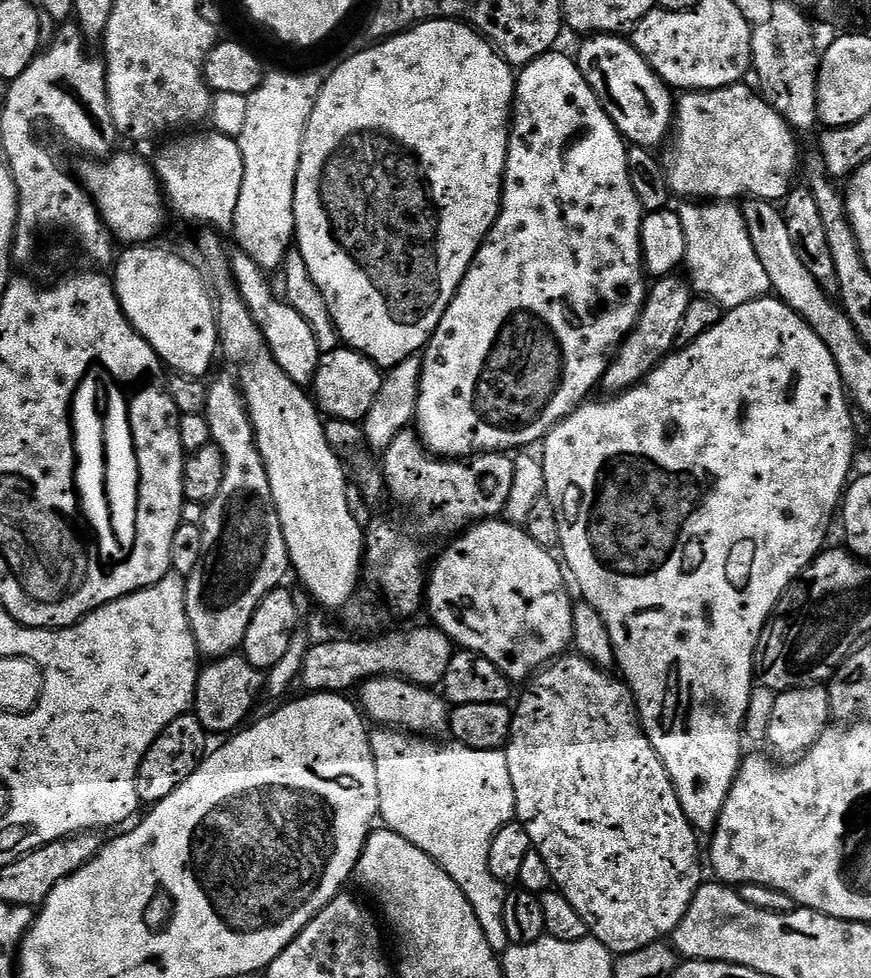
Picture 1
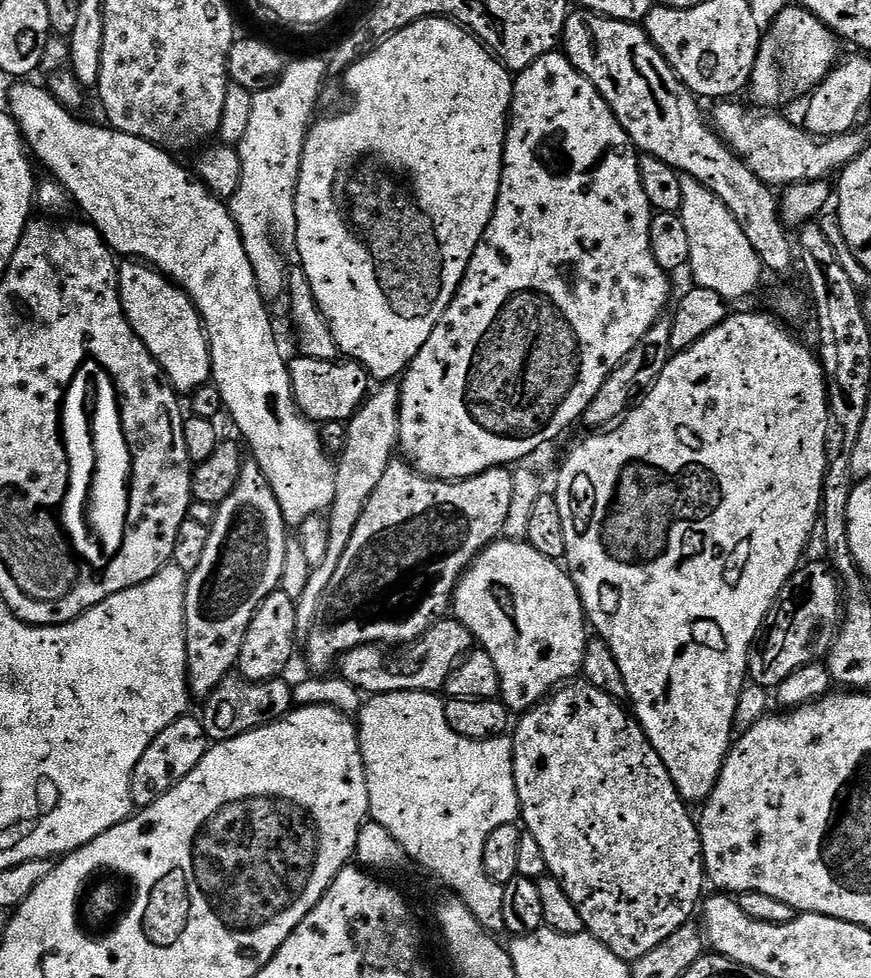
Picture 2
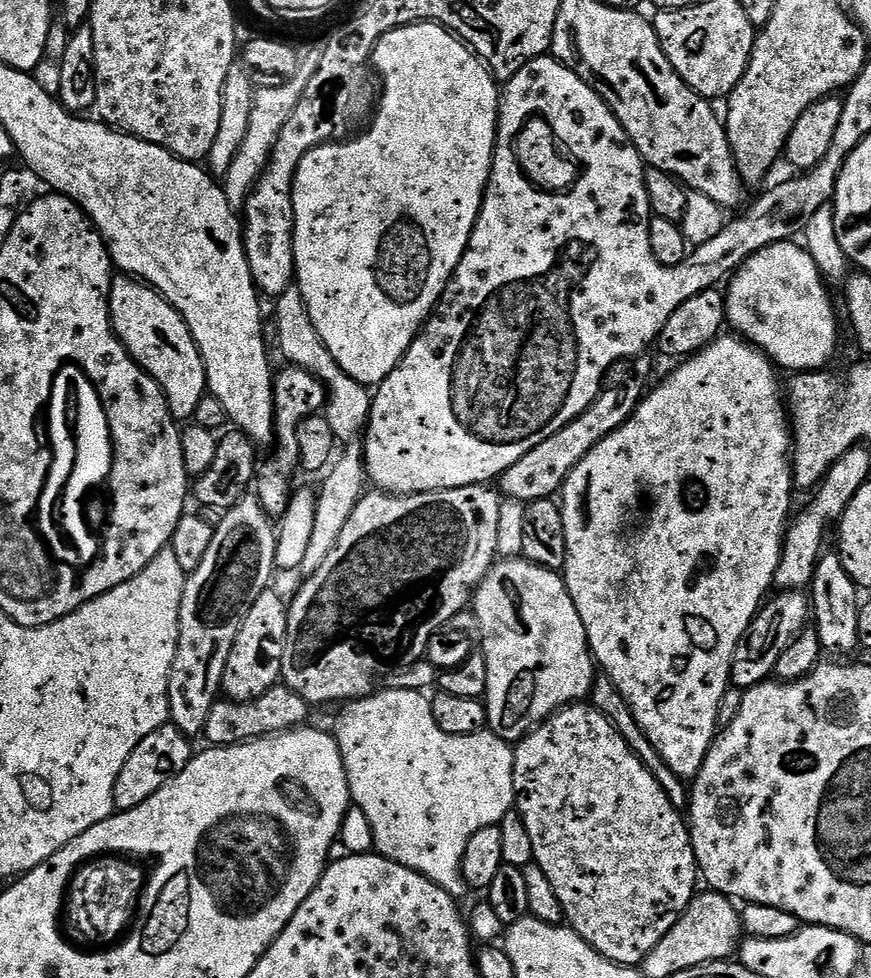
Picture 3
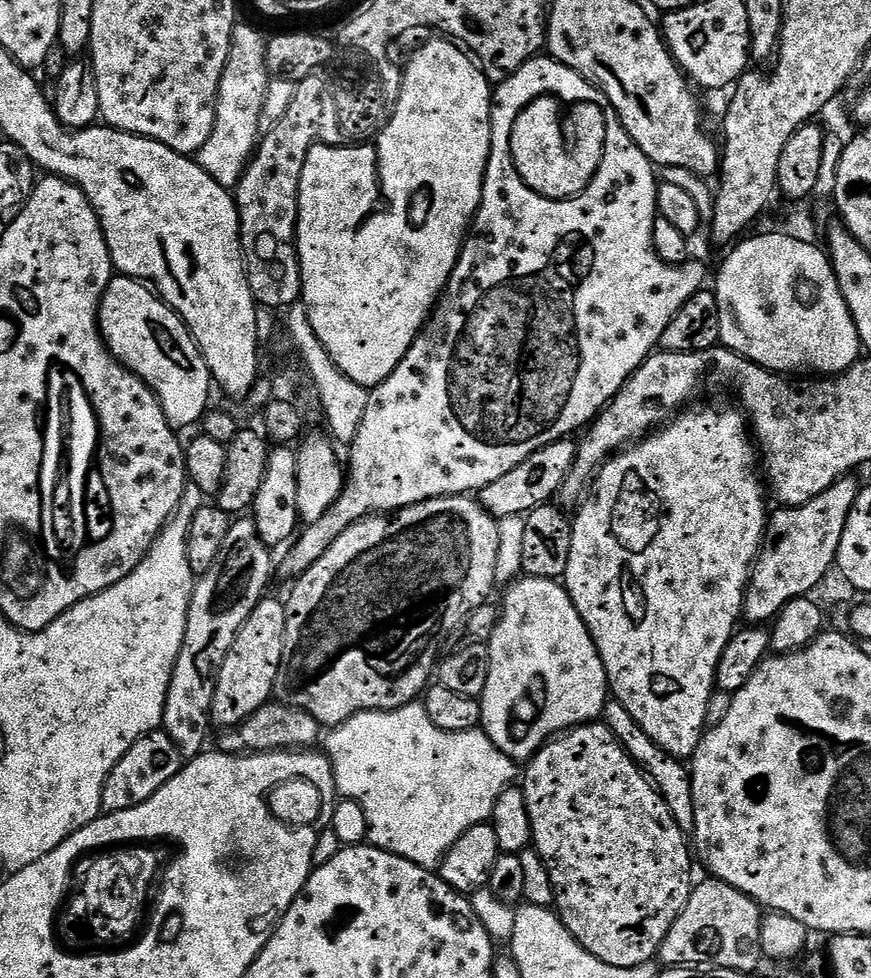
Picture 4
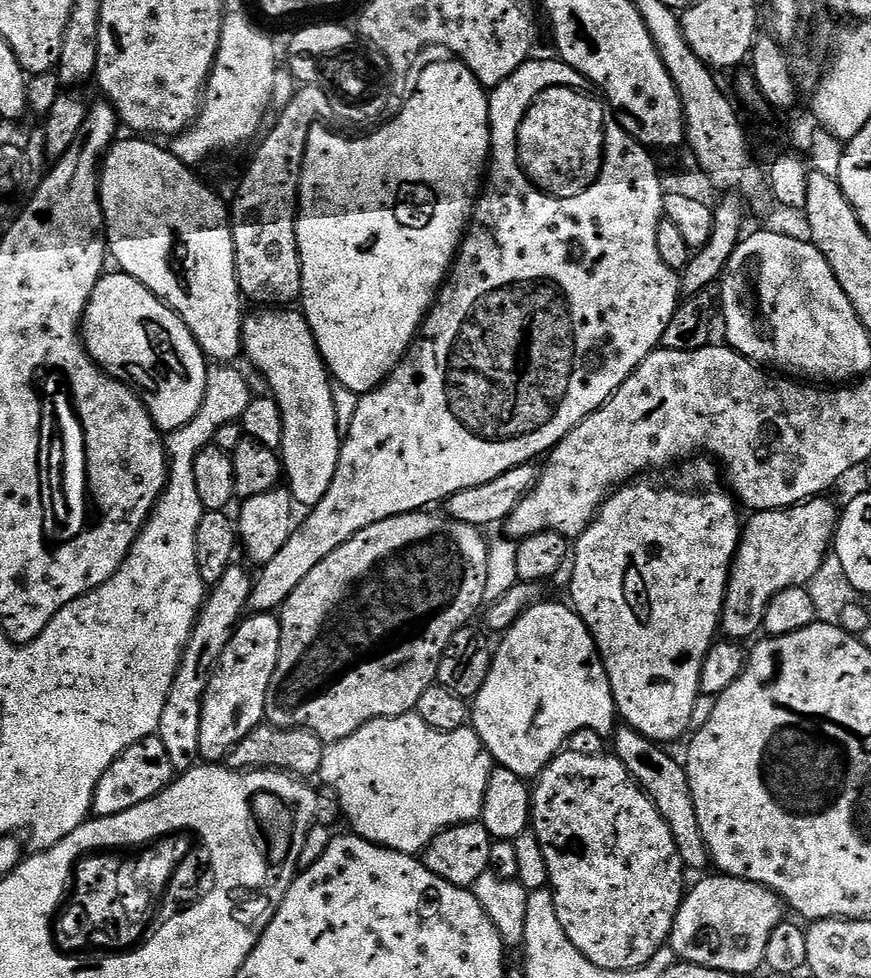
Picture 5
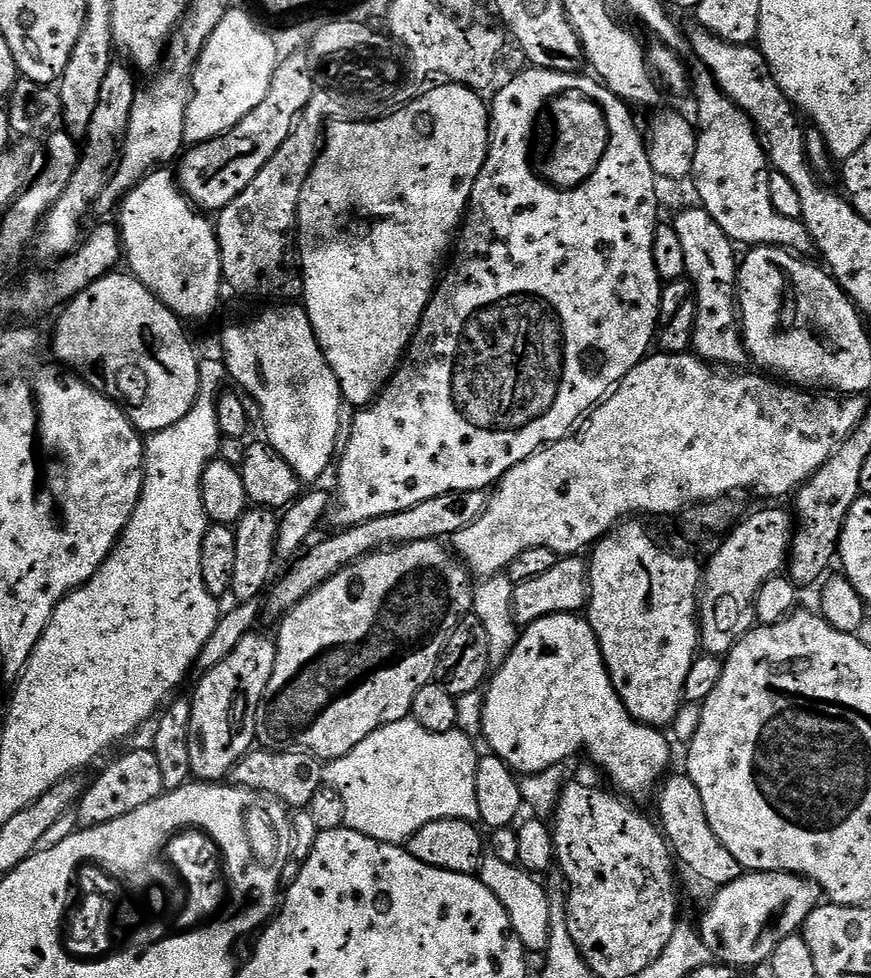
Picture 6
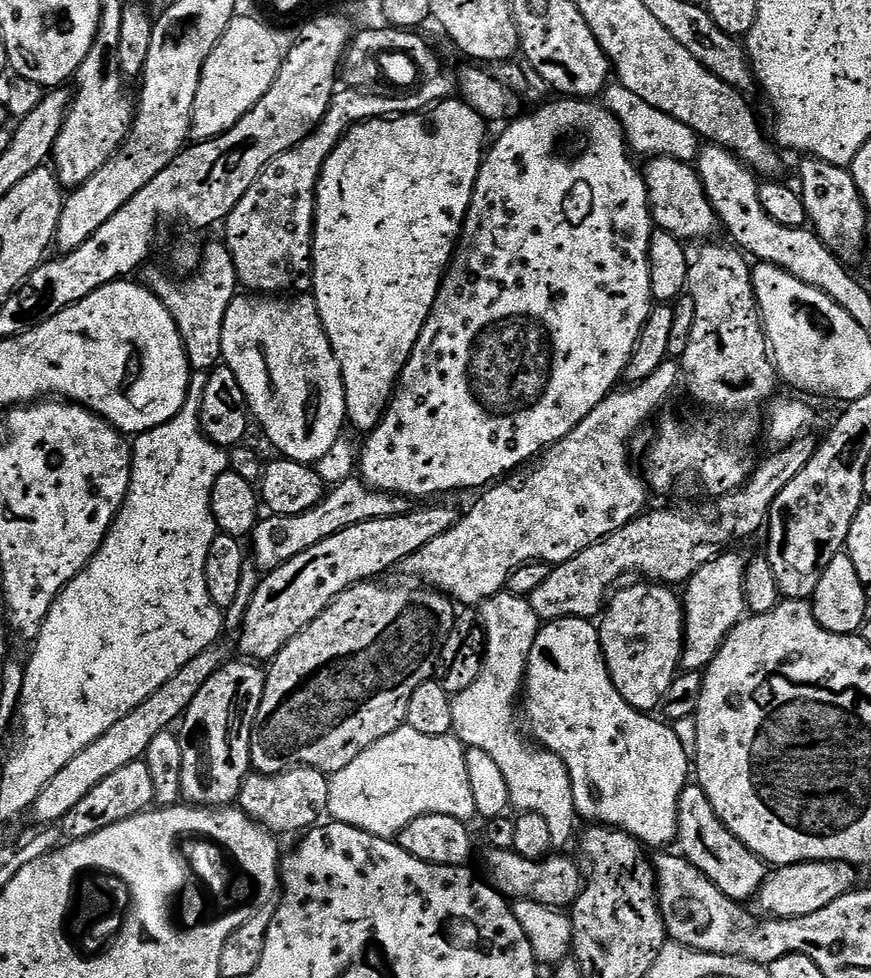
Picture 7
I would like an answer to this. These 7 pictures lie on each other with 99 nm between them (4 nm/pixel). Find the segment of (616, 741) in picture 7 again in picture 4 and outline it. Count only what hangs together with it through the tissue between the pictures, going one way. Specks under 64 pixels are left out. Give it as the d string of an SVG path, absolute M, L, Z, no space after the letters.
M524 576L507 585L499 620L487 641L490 670L484 693L479 696L482 731L506 754L517 762L527 762L557 734L599 721L610 689L602 658L590 638L586 622L578 614L563 583Z

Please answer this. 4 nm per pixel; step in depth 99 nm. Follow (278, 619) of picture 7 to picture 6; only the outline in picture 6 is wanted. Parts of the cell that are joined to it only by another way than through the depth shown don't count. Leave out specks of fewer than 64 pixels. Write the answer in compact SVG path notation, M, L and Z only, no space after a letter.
M484 490L438 494L438 498L430 498L413 508L355 524L352 528L337 531L332 534L336 536L322 541L321 544L313 543L303 555L293 559L287 565L288 573L280 581L277 579L271 585L272 597L269 598L268 604L266 600L267 611L269 608L272 612L280 612L279 614L287 613L289 608L302 602L314 589L322 586L334 574L338 574L347 564L369 556L371 552L383 549L385 546L422 542L423 540L443 541L453 536L458 530L466 530L466 526L473 524L484 513L488 505L488 497L489 493Z

